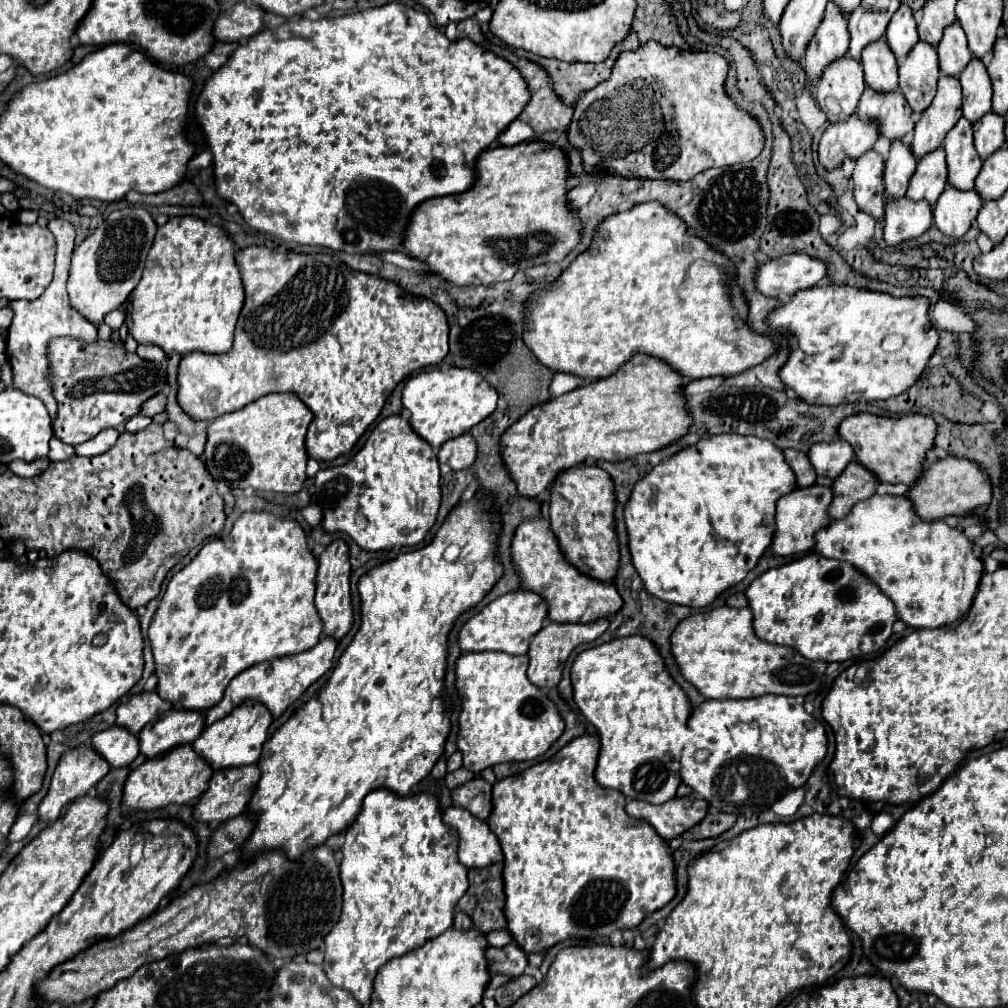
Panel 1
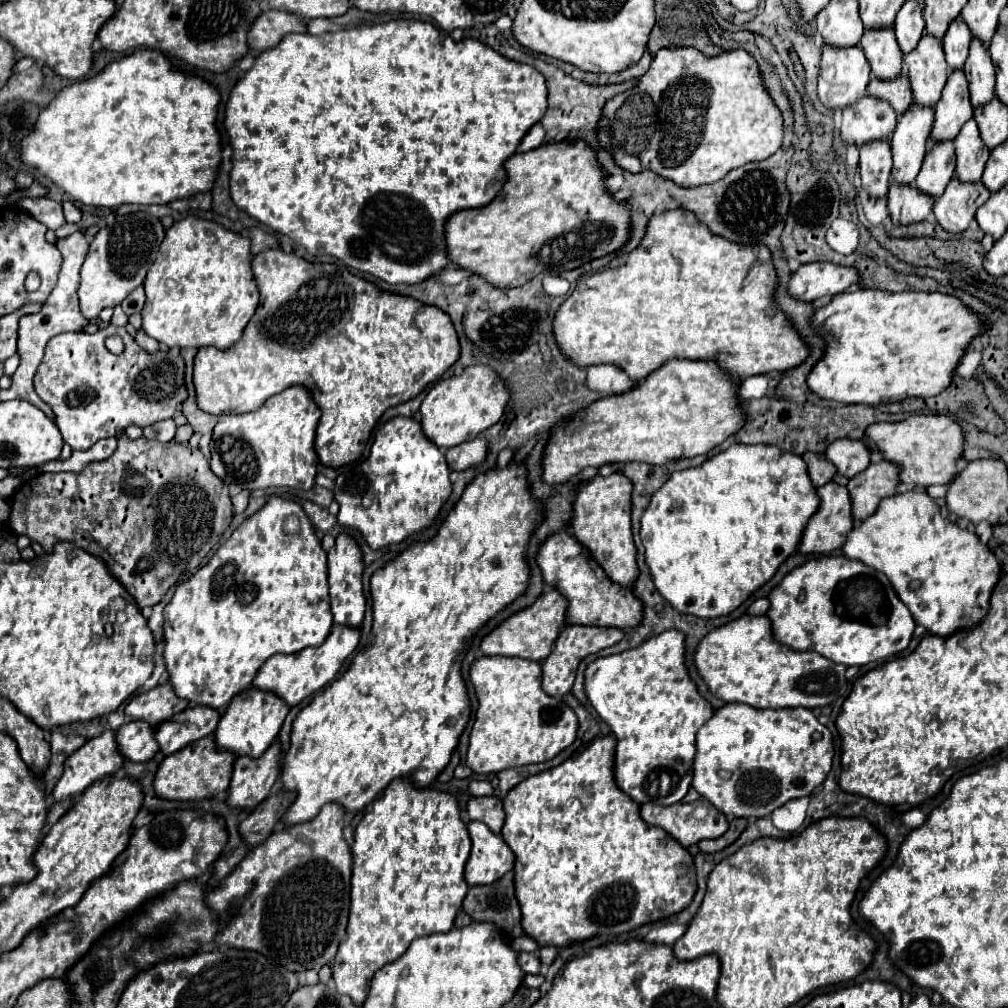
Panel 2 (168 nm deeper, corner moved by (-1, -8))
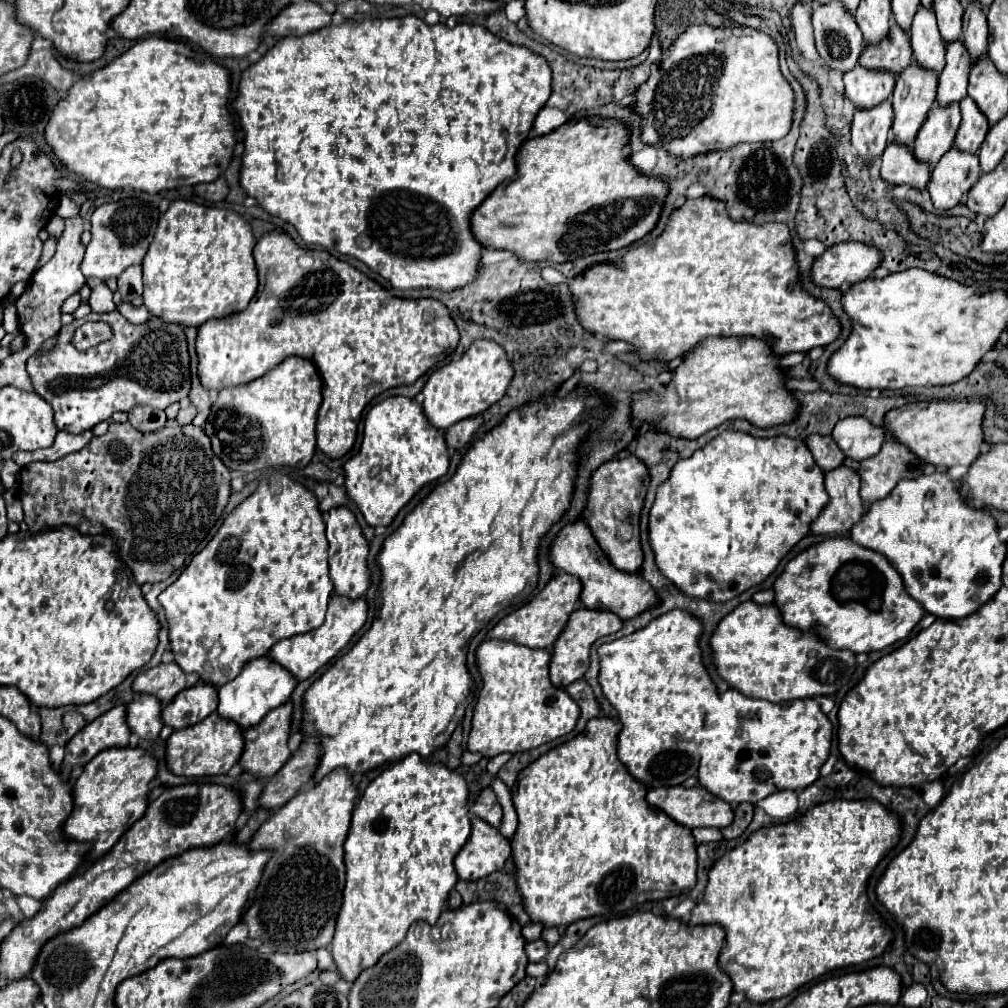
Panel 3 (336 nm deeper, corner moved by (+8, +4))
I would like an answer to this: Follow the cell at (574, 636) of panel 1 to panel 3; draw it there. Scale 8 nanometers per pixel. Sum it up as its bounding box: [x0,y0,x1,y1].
[550,608,622,688]

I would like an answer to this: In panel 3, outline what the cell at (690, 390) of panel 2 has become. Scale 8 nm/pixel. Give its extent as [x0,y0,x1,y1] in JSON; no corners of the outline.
[634,338,800,438]

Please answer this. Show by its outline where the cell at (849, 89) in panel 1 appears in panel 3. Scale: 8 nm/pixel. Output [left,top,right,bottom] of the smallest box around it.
[812,2,864,72]

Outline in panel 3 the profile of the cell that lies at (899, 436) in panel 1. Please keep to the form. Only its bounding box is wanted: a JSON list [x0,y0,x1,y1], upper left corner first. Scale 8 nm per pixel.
[886,400,986,468]

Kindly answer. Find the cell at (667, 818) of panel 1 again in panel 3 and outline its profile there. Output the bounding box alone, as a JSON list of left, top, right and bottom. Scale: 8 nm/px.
[646,786,734,828]

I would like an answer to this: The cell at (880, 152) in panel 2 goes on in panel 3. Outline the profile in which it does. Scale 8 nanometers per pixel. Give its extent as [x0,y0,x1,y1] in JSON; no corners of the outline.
[852,100,892,160]

